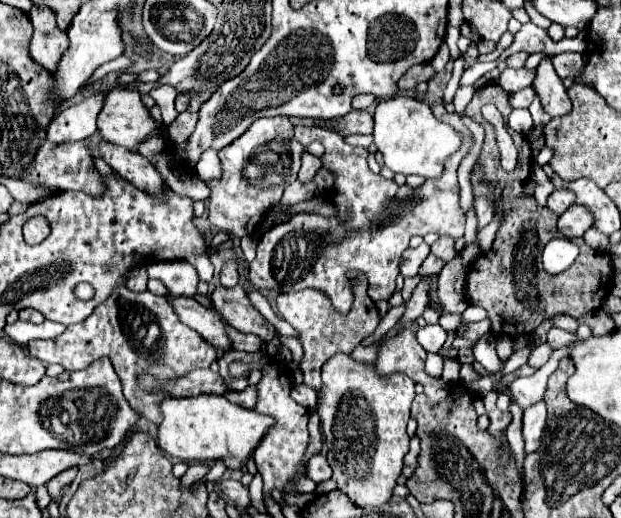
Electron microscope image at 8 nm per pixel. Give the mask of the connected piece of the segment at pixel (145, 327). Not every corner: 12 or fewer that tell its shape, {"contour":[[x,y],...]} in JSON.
{"contour":[[113,291],[27,349],[67,371],[109,357],[129,405],[159,425],[167,391],[217,359],[165,297]]}

